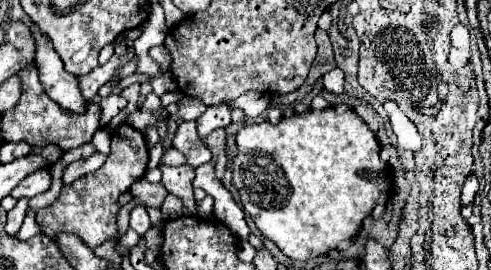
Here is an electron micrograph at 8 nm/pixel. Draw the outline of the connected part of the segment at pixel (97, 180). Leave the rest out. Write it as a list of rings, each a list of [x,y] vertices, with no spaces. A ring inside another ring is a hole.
[[[121,124],[111,138],[111,152],[107,156],[107,162],[87,176],[81,176],[73,184],[65,184],[59,198],[41,210],[37,214],[39,224],[43,226],[43,234],[49,238],[57,232],[71,232],[79,236],[91,250],[103,244],[105,240],[113,238],[117,234],[117,198],[131,188],[135,180],[139,180],[147,170],[149,160],[149,148],[145,142],[145,136],[135,130],[129,124]]]

